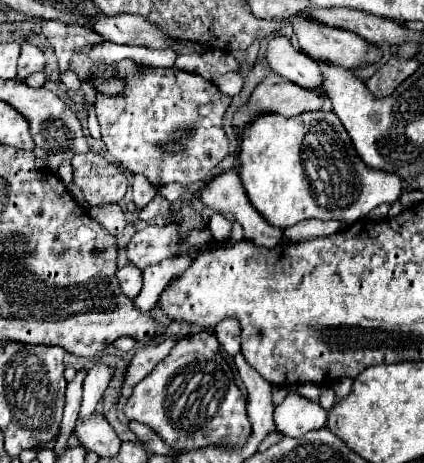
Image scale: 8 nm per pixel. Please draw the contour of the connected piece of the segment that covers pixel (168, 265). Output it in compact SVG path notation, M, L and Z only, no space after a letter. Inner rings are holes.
M207 245L201 247L201 249L187 251L187 253L181 255L181 257L163 259L159 265L147 267L147 269L143 271L143 281L145 281L145 283L143 283L143 289L141 289L141 293L133 299L133 305L135 305L137 309L149 313L149 311L155 307L155 301L157 301L159 293L167 287L167 283L169 283L173 277L177 277L179 273L183 273L183 271L189 267L191 259L195 259L197 253L201 253L203 249L207 249Z

